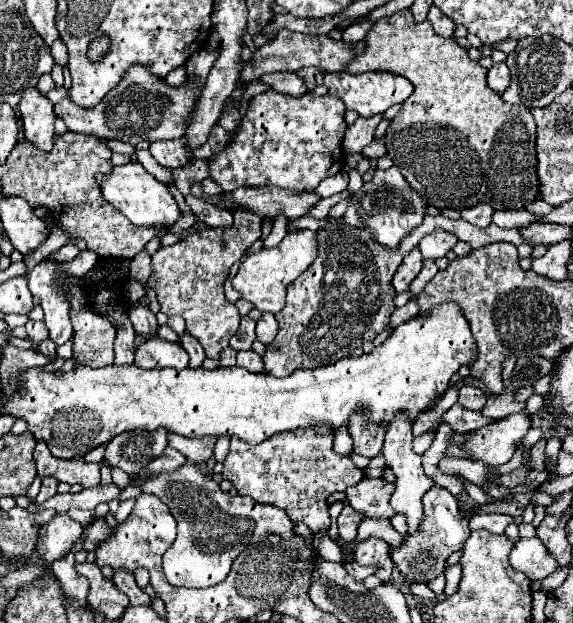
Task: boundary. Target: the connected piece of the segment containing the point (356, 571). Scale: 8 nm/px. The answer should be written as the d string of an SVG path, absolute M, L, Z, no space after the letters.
M343 562L343 566L345 566L345 570L355 578L355 580L365 580L367 576L371 576L373 574L373 568L369 568L369 566L359 566L359 564L355 564L355 562Z

